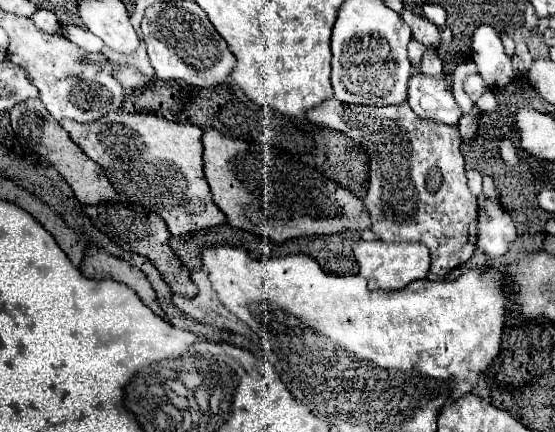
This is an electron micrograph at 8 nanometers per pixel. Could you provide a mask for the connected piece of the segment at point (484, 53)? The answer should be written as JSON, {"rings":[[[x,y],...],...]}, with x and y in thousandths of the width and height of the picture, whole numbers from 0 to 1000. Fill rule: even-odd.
{"rings":[[[863,60],[852,83],[852,139],[881,199],[910,199],[924,185],[921,130],[910,125],[899,79],[885,60]]]}

